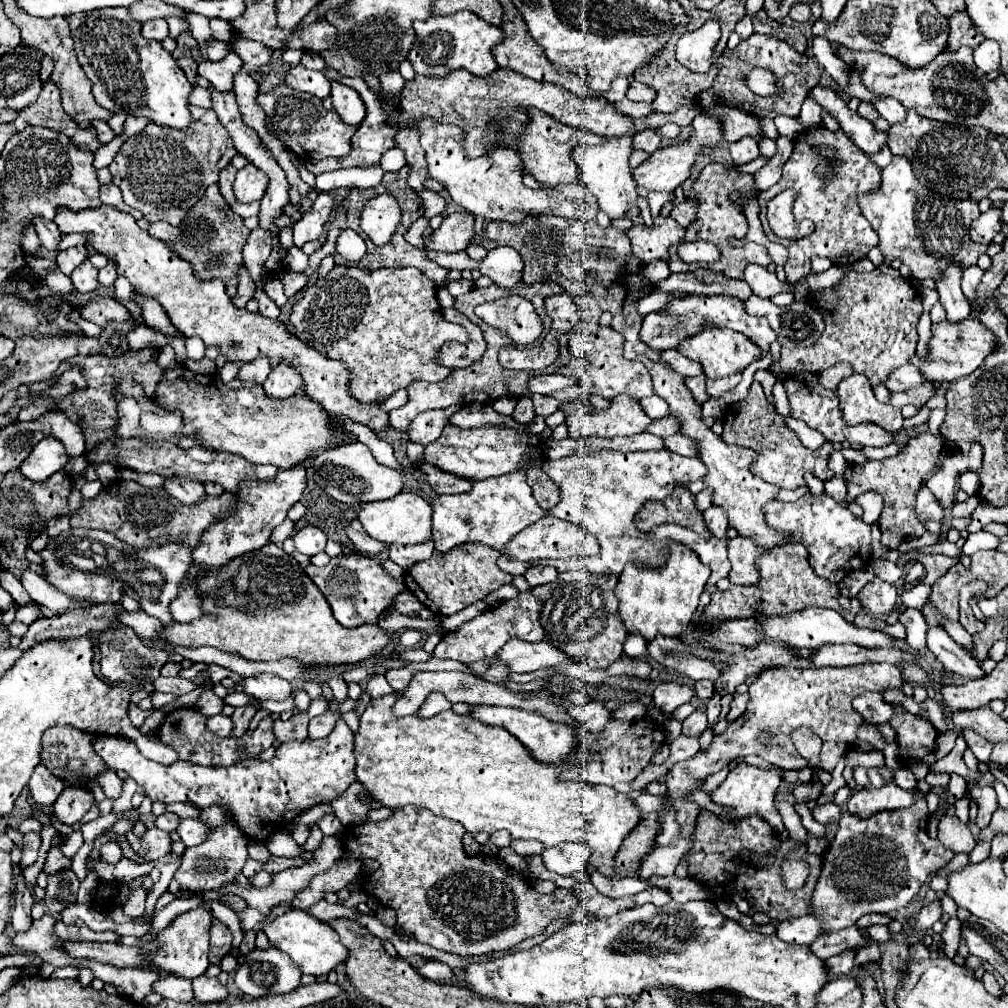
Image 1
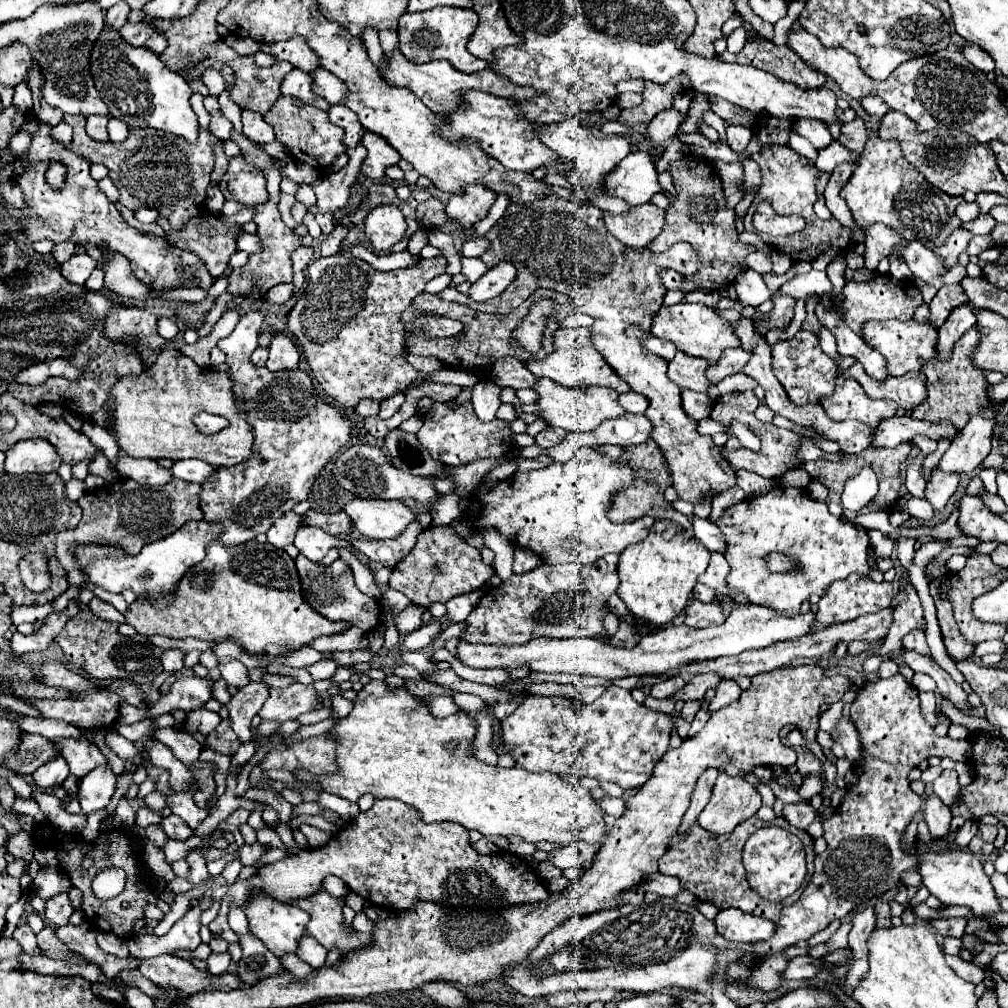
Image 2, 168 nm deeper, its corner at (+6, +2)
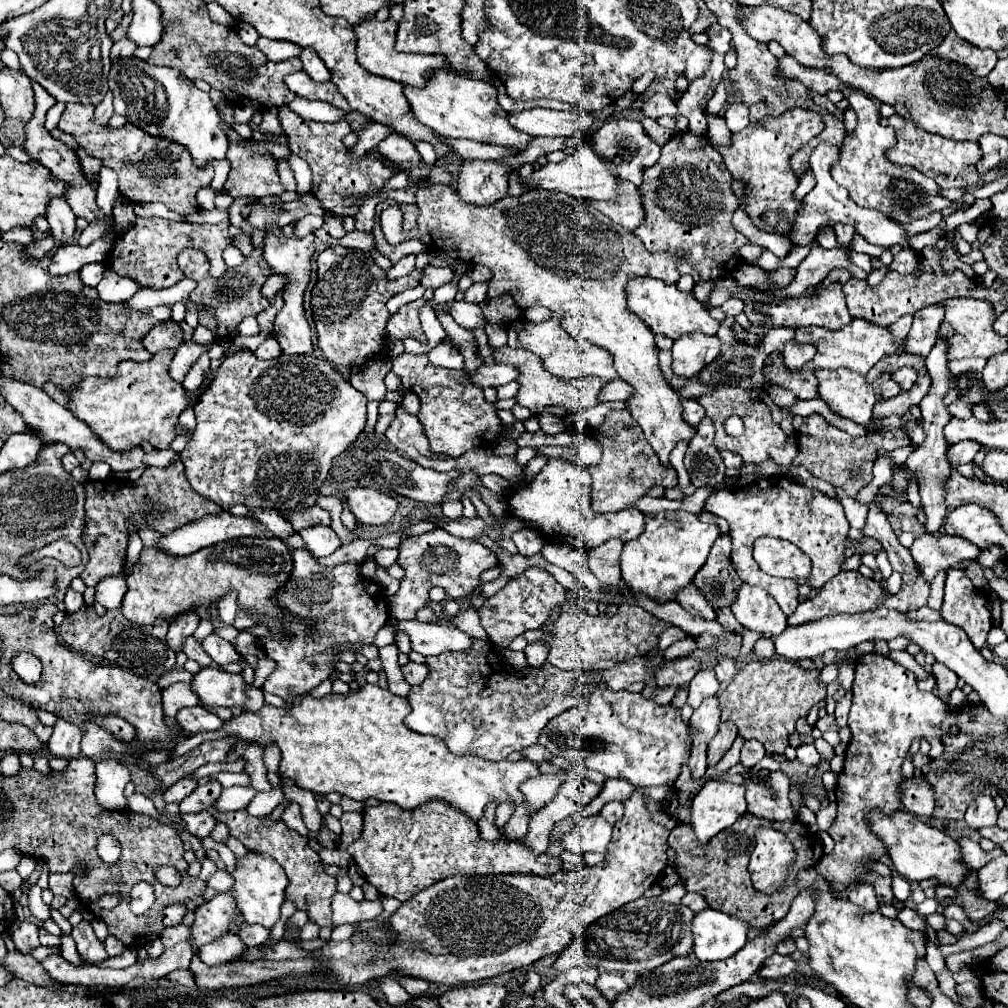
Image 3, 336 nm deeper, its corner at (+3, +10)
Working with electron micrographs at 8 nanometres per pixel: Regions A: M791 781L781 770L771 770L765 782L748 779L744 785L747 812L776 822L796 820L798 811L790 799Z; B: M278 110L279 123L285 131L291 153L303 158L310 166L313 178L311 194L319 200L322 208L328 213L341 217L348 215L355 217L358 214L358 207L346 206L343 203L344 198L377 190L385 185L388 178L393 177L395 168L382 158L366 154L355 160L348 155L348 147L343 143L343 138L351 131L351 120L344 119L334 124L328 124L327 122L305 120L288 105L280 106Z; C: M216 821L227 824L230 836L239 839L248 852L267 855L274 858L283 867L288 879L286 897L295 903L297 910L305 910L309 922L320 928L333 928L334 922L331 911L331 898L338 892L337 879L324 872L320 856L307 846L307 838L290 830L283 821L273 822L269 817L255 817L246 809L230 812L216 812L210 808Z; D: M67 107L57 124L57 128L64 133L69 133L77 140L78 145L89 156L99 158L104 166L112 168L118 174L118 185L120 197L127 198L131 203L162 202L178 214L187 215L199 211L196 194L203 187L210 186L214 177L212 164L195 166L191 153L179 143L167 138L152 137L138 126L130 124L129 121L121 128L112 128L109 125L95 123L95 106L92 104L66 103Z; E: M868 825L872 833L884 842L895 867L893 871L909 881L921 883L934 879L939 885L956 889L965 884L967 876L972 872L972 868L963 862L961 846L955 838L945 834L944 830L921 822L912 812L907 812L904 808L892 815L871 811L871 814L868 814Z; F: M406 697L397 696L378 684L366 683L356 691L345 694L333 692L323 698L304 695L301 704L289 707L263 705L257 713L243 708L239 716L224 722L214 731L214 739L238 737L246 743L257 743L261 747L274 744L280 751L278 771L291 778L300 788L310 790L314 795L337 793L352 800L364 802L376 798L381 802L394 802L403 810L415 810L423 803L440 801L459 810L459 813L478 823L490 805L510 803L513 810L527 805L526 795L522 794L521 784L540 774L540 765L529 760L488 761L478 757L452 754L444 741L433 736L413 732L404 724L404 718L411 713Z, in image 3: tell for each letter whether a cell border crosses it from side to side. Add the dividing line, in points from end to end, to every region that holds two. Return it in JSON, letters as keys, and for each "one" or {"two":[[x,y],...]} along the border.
{"A":"one","B":"one","C":"one","D":"one","E":"one","F":"one"}

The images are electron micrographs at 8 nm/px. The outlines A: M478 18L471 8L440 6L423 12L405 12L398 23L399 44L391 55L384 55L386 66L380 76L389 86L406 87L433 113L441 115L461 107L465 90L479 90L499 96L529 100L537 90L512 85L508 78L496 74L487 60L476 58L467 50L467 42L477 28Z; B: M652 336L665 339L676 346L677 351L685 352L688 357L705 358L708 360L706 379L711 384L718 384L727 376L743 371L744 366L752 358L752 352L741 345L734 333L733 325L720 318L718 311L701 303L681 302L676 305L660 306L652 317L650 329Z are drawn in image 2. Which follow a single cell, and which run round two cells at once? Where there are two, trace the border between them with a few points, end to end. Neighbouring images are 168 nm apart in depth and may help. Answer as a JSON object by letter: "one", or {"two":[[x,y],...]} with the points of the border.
{"A":{"two":[[397,49],[413,63],[444,59],[465,73],[488,68]]},"B":{"two":[[740,345],[728,346],[709,364]]}}

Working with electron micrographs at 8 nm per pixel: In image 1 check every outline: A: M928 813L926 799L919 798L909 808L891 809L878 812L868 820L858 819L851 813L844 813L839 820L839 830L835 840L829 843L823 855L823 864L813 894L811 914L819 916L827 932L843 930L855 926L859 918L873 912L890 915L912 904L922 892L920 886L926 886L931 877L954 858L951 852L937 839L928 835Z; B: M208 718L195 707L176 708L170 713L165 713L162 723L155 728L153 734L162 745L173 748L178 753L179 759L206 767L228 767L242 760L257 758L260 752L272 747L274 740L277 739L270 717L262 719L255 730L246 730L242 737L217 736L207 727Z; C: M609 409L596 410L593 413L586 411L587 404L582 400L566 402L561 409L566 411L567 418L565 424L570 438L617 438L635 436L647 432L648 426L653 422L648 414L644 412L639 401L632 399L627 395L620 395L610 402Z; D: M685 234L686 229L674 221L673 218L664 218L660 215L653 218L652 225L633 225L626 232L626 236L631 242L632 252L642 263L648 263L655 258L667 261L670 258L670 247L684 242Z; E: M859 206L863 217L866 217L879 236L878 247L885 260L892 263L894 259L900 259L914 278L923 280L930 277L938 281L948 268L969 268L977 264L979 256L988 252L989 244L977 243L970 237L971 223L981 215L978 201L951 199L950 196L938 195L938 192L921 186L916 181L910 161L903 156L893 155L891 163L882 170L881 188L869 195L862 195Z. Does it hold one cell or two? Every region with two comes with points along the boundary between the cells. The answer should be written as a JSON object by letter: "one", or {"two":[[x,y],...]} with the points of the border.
{"A":"one","B":"one","C":"one","D":"one","E":"one"}

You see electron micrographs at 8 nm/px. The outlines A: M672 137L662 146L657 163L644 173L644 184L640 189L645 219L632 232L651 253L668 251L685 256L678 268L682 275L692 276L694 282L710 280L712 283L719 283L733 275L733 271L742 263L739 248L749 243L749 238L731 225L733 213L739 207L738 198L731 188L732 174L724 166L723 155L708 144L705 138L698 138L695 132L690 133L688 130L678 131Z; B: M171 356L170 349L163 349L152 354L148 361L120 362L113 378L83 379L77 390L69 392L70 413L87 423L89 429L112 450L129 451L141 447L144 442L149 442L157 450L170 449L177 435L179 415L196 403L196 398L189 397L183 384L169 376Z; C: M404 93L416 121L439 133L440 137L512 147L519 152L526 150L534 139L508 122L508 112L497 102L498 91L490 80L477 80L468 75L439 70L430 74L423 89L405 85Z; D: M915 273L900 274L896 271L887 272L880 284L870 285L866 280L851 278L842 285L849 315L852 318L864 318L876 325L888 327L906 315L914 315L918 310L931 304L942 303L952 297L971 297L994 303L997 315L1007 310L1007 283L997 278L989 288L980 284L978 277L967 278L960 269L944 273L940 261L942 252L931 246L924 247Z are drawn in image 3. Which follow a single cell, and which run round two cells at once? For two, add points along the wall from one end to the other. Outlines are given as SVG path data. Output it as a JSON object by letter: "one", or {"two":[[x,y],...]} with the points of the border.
{"A":"one","B":"one","C":"one","D":"one"}

